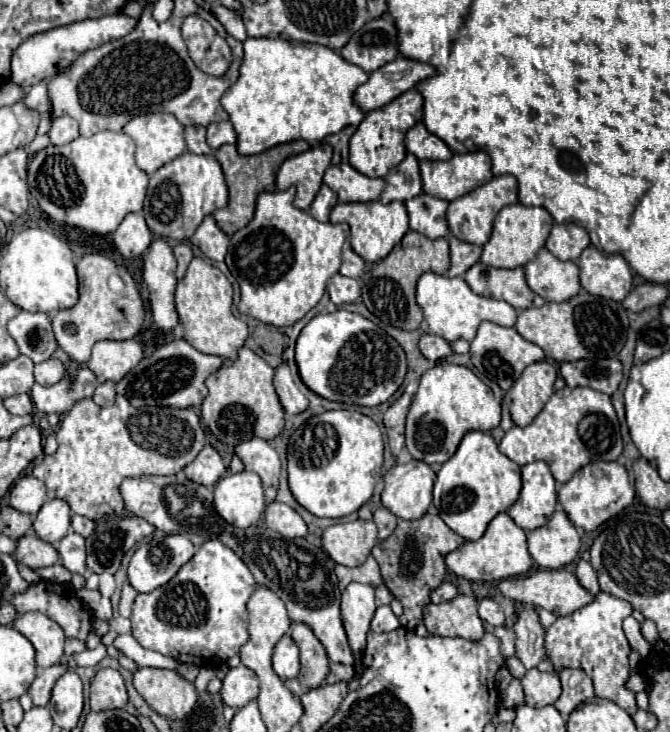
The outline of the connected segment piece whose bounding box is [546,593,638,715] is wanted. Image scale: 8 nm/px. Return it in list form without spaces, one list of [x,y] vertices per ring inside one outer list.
[[[598,593],[596,599],[582,609],[560,617],[554,625],[546,629],[546,649],[548,659],[554,663],[556,669],[562,667],[582,667],[594,681],[596,697],[614,701],[618,707],[634,715],[638,711],[634,693],[624,687],[630,675],[630,645],[622,631],[622,621],[632,613],[628,601],[612,597],[608,593]]]

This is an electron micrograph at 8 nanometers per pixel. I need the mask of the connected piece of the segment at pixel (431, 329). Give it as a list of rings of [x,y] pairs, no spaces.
[[[424,273],[418,279],[416,289],[416,301],[424,311],[424,321],[428,323],[428,333],[444,337],[448,343],[456,339],[472,341],[476,337],[476,329],[482,321],[492,321],[502,327],[514,327],[516,323],[516,309],[498,299],[486,299],[482,295],[472,293],[472,289],[466,285],[462,277],[448,277],[448,275],[436,275],[436,273]]]

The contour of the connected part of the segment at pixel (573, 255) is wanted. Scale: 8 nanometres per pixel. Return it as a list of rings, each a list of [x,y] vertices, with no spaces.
[[[576,223],[554,225],[546,241],[546,249],[562,261],[576,261],[588,245],[590,245],[590,237],[586,229],[582,229]]]

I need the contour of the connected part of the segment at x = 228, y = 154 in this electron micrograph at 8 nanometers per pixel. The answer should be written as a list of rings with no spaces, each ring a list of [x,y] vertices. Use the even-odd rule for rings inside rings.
[[[290,141],[290,143],[284,143],[284,145],[276,145],[264,153],[258,153],[258,155],[240,155],[236,145],[222,145],[218,151],[216,151],[216,159],[218,163],[222,165],[222,171],[224,171],[224,177],[226,177],[226,185],[228,185],[228,205],[224,209],[216,209],[212,213],[212,217],[218,221],[218,227],[226,233],[226,235],[234,235],[238,229],[246,227],[246,223],[252,219],[254,215],[254,205],[256,205],[256,197],[258,193],[262,191],[274,191],[276,185],[274,185],[274,179],[276,179],[276,171],[278,167],[292,155],[298,155],[298,153],[304,153],[308,151],[310,145],[306,141]]]

